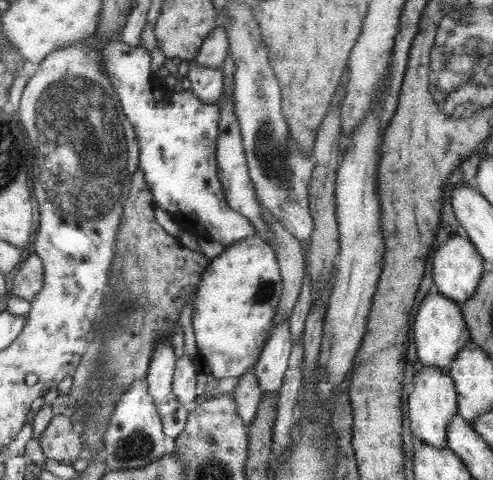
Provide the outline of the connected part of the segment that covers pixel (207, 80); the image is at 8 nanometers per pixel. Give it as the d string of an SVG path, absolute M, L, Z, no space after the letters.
M195 61L188 62L186 77L190 81L190 90L207 105L215 105L222 95L223 73L220 68L197 67Z

